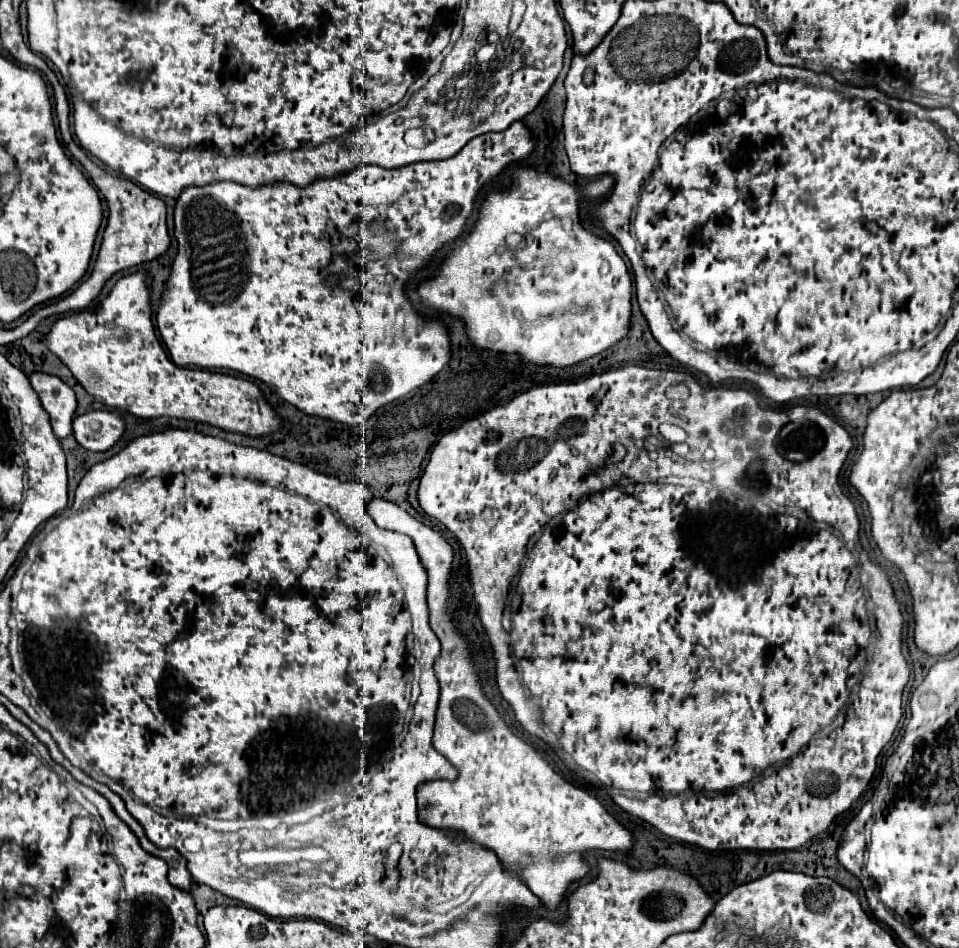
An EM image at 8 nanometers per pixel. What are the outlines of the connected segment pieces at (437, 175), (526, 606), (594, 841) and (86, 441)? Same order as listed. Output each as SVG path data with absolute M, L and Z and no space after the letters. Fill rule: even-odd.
M515 122L515 124L511 124L511 126L509 126L507 130L503 130L503 132L491 132L491 134L481 134L481 136L473 138L463 150L459 150L459 154L455 154L455 158L449 158L447 162L419 162L419 164L407 164L407 166L393 168L393 170L385 170L385 168L379 168L379 166L359 166L359 168L353 170L351 174L347 172L347 174L343 174L343 176L339 176L339 178L323 178L323 180L313 182L313 184L307 186L307 188L295 188L295 186L291 186L291 184L273 184L273 186L269 184L269 186L261 186L261 188L247 188L247 186L241 186L241 184L237 184L237 182L215 182L215 184L207 184L207 186L201 186L201 188L191 186L191 188L183 190L181 196L179 196L179 200L177 200L177 206L175 206L175 238L177 238L177 242L179 242L179 252L177 252L177 258L175 258L175 264L173 264L173 270L171 270L171 276L169 276L169 282L167 282L167 292L163 294L163 298L161 298L161 306L159 306L159 310L157 310L157 328L159 328L159 332L161 332L161 338L163 338L165 346L169 348L171 360L173 360L175 364L179 364L179 366L195 364L195 366L205 368L205 370L237 370L237 372L245 374L245 376L249 376L249 378L255 378L255 380L261 380L261 382L267 382L267 384L275 386L277 392L279 392L279 396L281 396L283 400L287 400L289 404L297 406L297 408L303 410L305 414L321 416L321 418L331 418L331 420L335 420L335 422L343 422L343 424L351 424L351 426L363 428L365 420L367 420L379 406L385 406L385 404L389 404L389 402L393 402L393 400L397 400L397 398L409 394L411 390L423 386L425 382L429 382L429 380L431 380L431 378L445 366L445 362L447 362L449 356L451 356L451 346L449 346L449 336L447 336L445 326L441 326L439 322L435 322L435 320L427 320L427 318L423 318L421 314L417 314L417 312L411 308L407 296L405 296L405 284L407 284L405 280L409 280L409 276L411 276L409 270L421 270L435 250L439 250L441 246L447 246L447 244L451 244L455 238L459 238L459 234L463 232L465 220L467 220L467 216L469 216L471 210L473 210L473 202L475 202L475 196L479 194L479 190L481 190L491 178L495 178L497 174L501 174L509 164L527 158L527 156L531 154L531 150L533 150L533 142L531 142L529 130L523 126L523 122ZM363 180L367 182L367 186L361 184ZM361 218L363 218L363 222L365 222L367 218L373 218L373 220L377 220L379 224L385 224L389 230L383 232L383 234L379 234L379 238L375 238L375 234L369 232L371 222L367 222L367 226L361 228ZM359 240L361 240L361 242L367 242L367 254L359 254L359 252L357 252L357 250L361 250ZM349 260L351 260L351 264L353 264L351 274L355 274L355 272L363 274L363 270L369 266L369 262L375 260L373 266L367 270L368 280L364 285L362 294L359 294L359 306L355 304L355 298L353 298L353 296L355 296L355 290L343 290L343 286L335 286L335 282L339 282L339 280L335 278L335 272L347 272L347 270L349 270Z
M625 366L605 374L594 374L581 382L549 384L521 392L507 404L501 404L441 436L441 440L433 446L429 462L419 478L417 500L423 512L443 522L465 550L473 602L493 648L497 688L503 700L509 702L517 722L529 734L539 736L545 742L547 732L543 726L549 728L555 738L549 738L545 743L554 749L563 762L565 751L573 756L581 768L597 776L599 784L605 786L612 800L625 812L649 822L669 838L695 844L705 850L797 850L811 838L823 834L831 822L861 796L873 778L879 752L889 742L903 716L901 694L911 676L909 664L901 652L903 614L887 572L870 559L859 543L859 518L855 506L841 492L839 472L849 456L849 450L853 448L853 440L837 420L819 408L809 406L795 406L789 412L761 408L758 396L752 391L736 387L701 386L695 378L691 378L689 396L685 400L673 400L667 396L667 388L671 384L689 384L689 376L679 370L671 372ZM605 384L609 390L601 398L599 406L595 406L593 398L597 398L601 386ZM661 422L673 424L673 433L689 433L684 442L672 445L672 451L693 462L695 475L698 475L698 488L638 483L634 478L624 476L603 491L589 492L587 498L579 494L583 486L577 486L577 482L587 478L591 472L597 472L605 464L613 442L621 442L625 448L631 448L635 438L645 438L645 432L657 434L657 426ZM787 424L789 440L781 440L781 430ZM559 512L565 514L551 522L555 524L555 532L547 534L545 530L541 534L543 544L537 546L533 542L531 550L525 554L529 538L541 532L541 528ZM727 542L739 544L741 554L727 554ZM511 590L511 629L507 631L501 628L501 612ZM855 687L859 687L857 698L851 698L851 690ZM771 766L774 766L773 774L755 782L755 778L761 778Z
M371 498L367 508L379 528L395 530L413 538L419 558L425 564L427 574L429 574L427 606L429 606L431 630L437 634L441 642L441 656L435 664L435 672L441 684L441 696L439 696L439 708L437 708L433 746L449 762L453 762L453 766L459 770L459 778L455 782L435 780L435 782L427 782L419 786L419 792L417 792L419 820L441 830L461 830L467 838L473 838L475 842L481 842L483 846L491 848L501 858L501 862L511 866L515 872L521 872L521 878L527 882L531 892L541 898L545 906L555 908L565 896L569 882L583 878L590 871L589 864L582 857L585 850L603 848L603 850L613 850L613 852L615 850L627 852L631 848L633 836L591 794L575 788L573 784L565 782L559 774L555 774L555 770L549 768L549 764L537 754L533 745L517 738L505 726L497 710L483 696L477 676L473 672L473 664L469 660L467 640L463 640L463 636L447 620L447 580L449 580L451 562L453 562L451 546L435 530L415 520L411 514L407 514L403 508L399 508L397 504L389 500Z
M95 410L73 418L73 436L85 448L93 452L109 450L123 434L125 424L117 412Z

